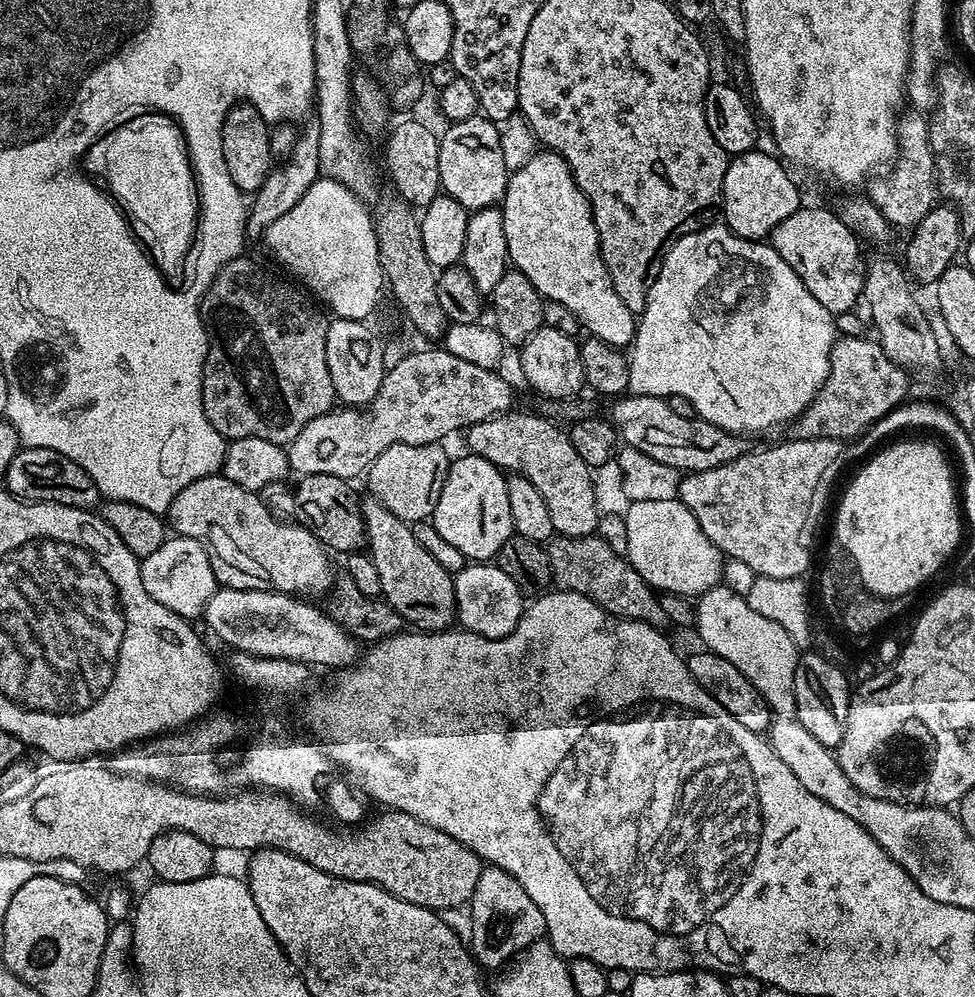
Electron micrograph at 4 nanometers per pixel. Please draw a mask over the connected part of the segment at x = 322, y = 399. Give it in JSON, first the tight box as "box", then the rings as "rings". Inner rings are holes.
{"box":[200,258,337,446],"rings":[[[232,258],[228,263],[222,264],[220,273],[212,279],[212,285],[200,296],[200,317],[208,335],[208,353],[202,378],[202,406],[210,426],[214,426],[214,430],[218,430],[218,434],[222,434],[225,441],[231,442],[238,438],[266,438],[266,442],[284,446],[299,434],[302,426],[306,426],[306,422],[314,422],[314,418],[333,411],[334,405],[337,403],[330,370],[326,366],[326,330],[329,321],[324,320],[325,313],[295,283],[289,282],[283,275],[280,277],[275,276],[272,272],[267,272],[262,265],[255,264],[252,260],[240,259]]]}

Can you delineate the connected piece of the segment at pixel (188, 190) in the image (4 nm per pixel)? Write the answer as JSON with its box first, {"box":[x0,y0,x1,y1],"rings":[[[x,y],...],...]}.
{"box":[90,110,198,286],"rings":[[[140,110],[128,118],[125,124],[117,123],[97,139],[90,152],[92,164],[104,168],[107,191],[128,219],[132,235],[152,257],[160,275],[169,285],[180,286],[184,276],[186,280],[184,259],[187,256],[189,259],[193,251],[198,219],[196,182],[184,133],[179,123],[165,112]]]}

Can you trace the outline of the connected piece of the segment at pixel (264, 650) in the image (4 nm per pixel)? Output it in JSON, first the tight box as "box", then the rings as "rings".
{"box":[203,586,358,670],"rings":[[[223,586],[217,587],[215,594],[206,602],[204,607],[203,623],[208,623],[208,628],[224,644],[229,644],[229,649],[245,652],[251,656],[262,658],[278,658],[279,660],[293,660],[299,664],[315,666],[321,664],[331,670],[343,670],[355,665],[358,660],[358,641],[351,636],[345,628],[338,626],[327,616],[320,607],[314,608],[307,599],[297,598],[286,592],[267,592],[266,590],[234,590]]]}

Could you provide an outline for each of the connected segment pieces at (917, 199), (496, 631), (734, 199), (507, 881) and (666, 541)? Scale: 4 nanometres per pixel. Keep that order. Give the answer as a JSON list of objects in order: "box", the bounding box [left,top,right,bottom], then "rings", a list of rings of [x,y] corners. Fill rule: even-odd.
[{"box":[866,110,938,230],"rings":[[[915,110],[906,112],[898,120],[898,155],[890,168],[892,173],[888,180],[873,179],[867,185],[866,195],[874,202],[874,206],[882,210],[889,225],[896,227],[897,224],[900,228],[911,230],[918,222],[922,222],[922,218],[926,218],[928,211],[937,203],[938,181],[925,113]]]},{"box":[454,562,526,640],"rings":[[[468,562],[464,569],[455,573],[454,594],[456,595],[456,620],[465,632],[473,632],[491,640],[506,638],[518,626],[521,616],[526,611],[526,596],[514,581],[506,575],[506,570],[500,568],[496,562]]]},{"box":[722,151,802,241],"rings":[[[760,151],[743,152],[742,155],[729,159],[724,179],[722,220],[734,234],[747,240],[763,241],[771,237],[772,231],[780,222],[801,208],[802,200],[795,182],[788,177],[789,169],[771,151]]]},{"box":[470,866,545,970],"rings":[[[491,866],[481,867],[478,874],[478,886],[470,901],[472,908],[472,940],[470,951],[476,957],[477,964],[485,969],[500,970],[513,958],[524,952],[531,944],[537,943],[545,935],[542,910],[534,906],[530,894],[518,886],[518,882],[506,870]]]},{"box":[625,499,725,598],"rings":[[[677,499],[633,500],[625,508],[627,550],[625,557],[653,591],[698,598],[721,583],[725,557],[702,533],[697,518]]]}]

